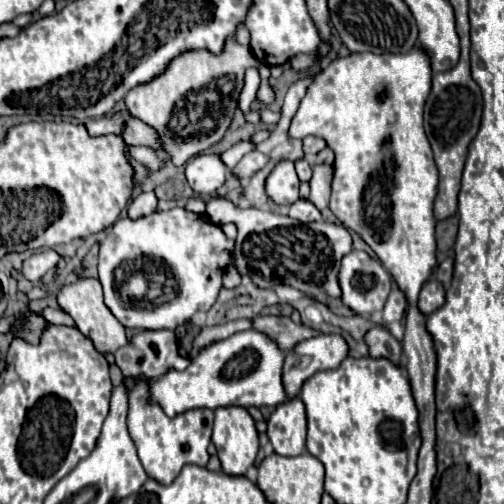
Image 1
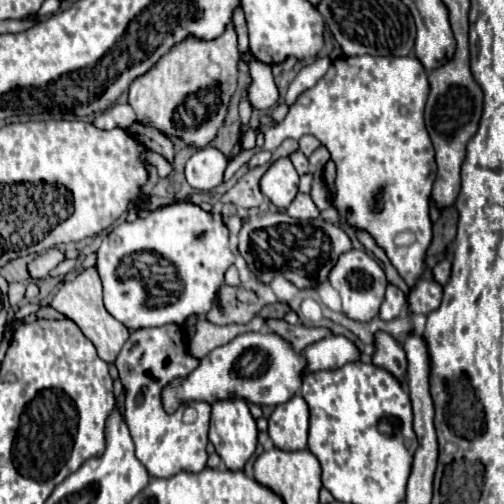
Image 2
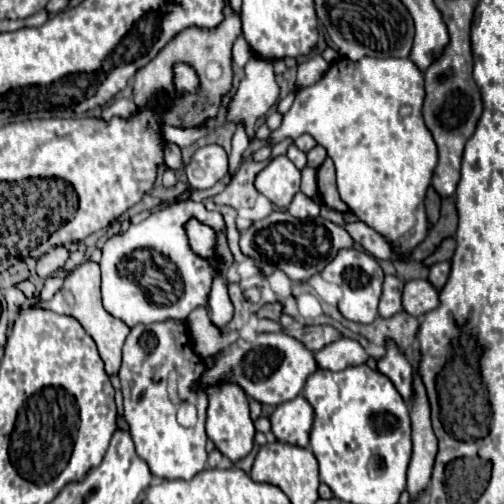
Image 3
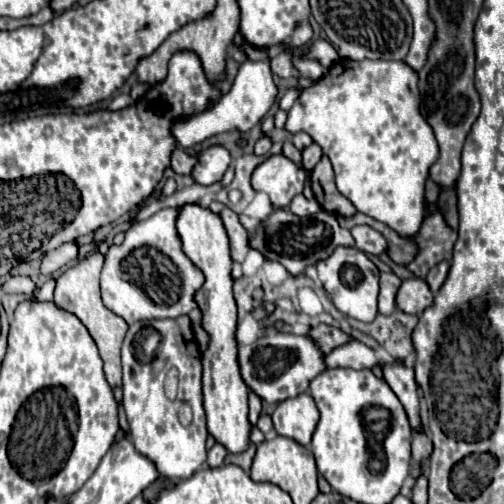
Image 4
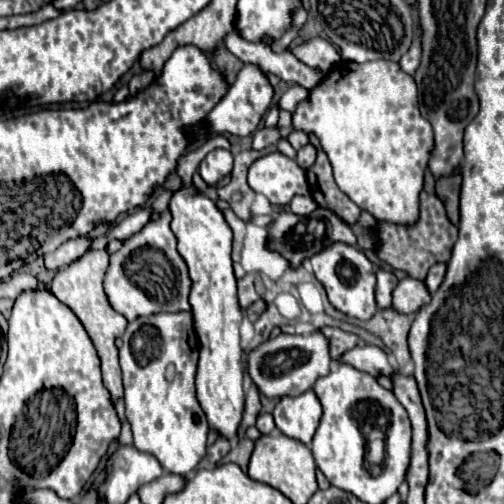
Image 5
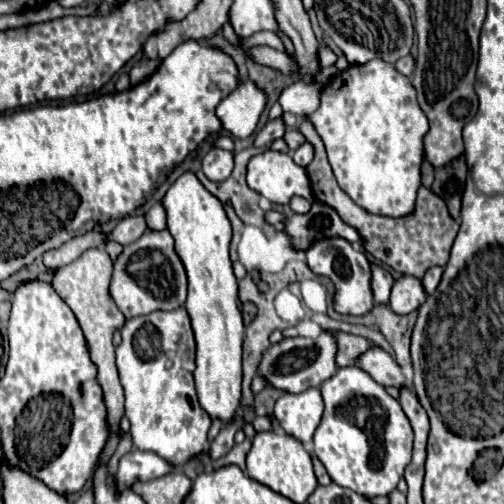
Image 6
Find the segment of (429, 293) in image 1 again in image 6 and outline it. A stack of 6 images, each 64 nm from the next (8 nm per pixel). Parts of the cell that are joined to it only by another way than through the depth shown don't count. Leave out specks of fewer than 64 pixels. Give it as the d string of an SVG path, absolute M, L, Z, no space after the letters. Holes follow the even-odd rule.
M402 276L394 282L388 306L396 314L410 314L426 300L426 292L422 294L422 284L414 276Z

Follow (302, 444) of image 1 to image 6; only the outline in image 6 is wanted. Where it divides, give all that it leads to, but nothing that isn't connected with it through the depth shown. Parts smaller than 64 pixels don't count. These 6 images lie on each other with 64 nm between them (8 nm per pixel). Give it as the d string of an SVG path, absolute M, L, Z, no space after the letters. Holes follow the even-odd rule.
M308 388L300 394L282 394L276 400L274 416L286 434L294 436L302 444L310 446L314 430L320 424L324 400L318 388Z

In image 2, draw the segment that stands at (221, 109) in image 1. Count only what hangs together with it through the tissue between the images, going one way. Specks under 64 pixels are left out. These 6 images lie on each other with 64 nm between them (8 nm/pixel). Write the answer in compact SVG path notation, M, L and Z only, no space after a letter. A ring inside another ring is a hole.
M228 24L224 34L214 40L188 36L170 48L146 74L138 76L130 86L128 102L134 108L138 122L154 126L162 132L180 136L196 148L206 146L218 132L228 102L236 92L238 48L236 28Z

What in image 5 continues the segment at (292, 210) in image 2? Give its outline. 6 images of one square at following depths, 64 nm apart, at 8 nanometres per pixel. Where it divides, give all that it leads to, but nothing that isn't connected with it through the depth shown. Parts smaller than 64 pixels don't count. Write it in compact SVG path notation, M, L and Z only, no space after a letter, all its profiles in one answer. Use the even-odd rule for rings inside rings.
M294 196L292 202L290 202L290 210L298 216L308 216L316 208L318 208L318 204L314 202L312 196Z

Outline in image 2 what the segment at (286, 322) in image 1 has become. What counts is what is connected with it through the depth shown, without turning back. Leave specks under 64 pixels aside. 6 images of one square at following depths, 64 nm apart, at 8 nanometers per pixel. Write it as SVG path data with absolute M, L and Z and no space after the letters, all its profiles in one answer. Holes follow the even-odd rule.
M268 320L268 328L274 330L276 334L280 334L282 338L286 338L298 352L306 350L308 346L312 346L314 342L330 336L332 332L320 326L290 326L284 320Z

